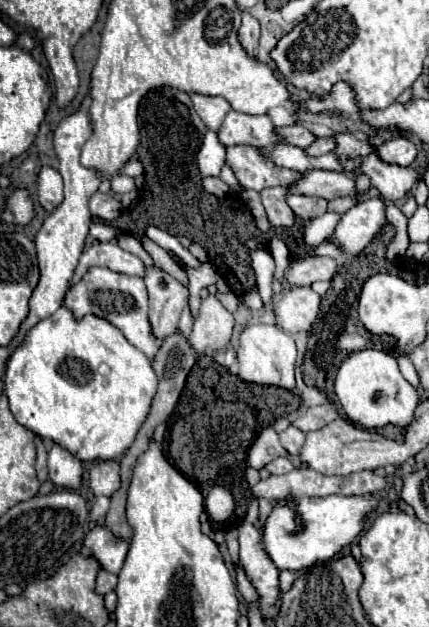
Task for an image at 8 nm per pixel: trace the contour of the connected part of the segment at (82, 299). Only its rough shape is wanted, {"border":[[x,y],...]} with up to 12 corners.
{"border":[[90,267],[64,305],[118,327],[148,359],[148,293],[140,277]]}

